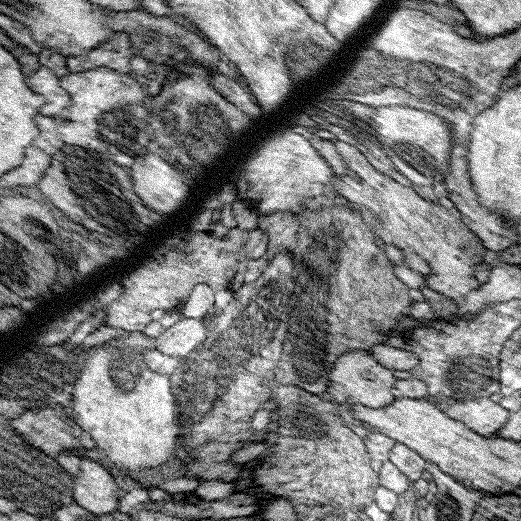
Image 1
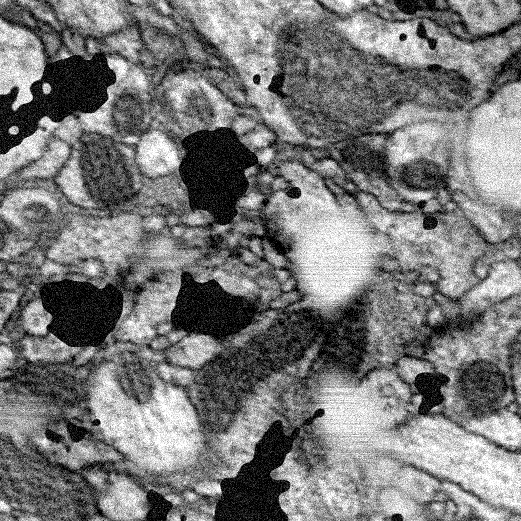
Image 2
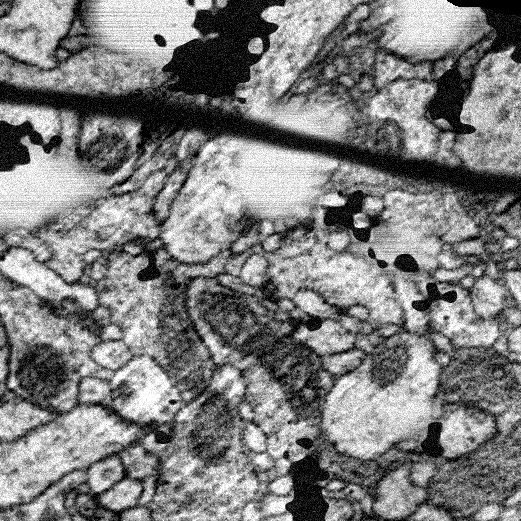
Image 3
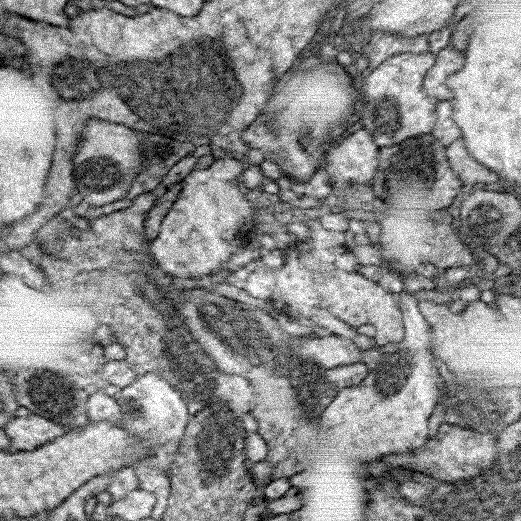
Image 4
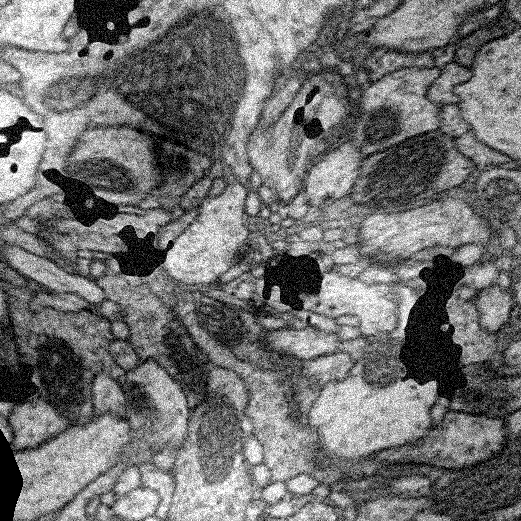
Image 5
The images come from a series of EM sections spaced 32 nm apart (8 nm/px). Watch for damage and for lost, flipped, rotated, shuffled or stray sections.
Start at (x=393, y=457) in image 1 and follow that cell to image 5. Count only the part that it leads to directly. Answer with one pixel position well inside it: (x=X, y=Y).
(x=131, y=479)

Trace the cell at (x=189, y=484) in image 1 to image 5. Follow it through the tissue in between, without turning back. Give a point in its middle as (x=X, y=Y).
(x=302, y=484)

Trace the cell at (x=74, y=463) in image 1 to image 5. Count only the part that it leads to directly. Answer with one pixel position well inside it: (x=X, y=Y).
(x=413, y=487)

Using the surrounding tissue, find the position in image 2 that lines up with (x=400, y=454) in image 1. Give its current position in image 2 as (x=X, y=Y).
(x=406, y=477)

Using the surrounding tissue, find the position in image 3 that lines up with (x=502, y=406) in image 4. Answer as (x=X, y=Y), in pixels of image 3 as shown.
(x=508, y=381)

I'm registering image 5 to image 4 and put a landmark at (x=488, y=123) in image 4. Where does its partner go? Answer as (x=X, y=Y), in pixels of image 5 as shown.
(x=499, y=119)

